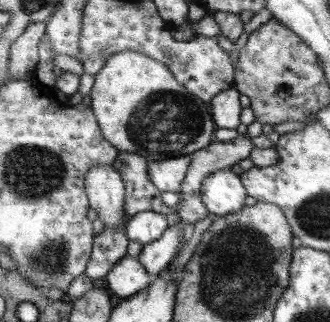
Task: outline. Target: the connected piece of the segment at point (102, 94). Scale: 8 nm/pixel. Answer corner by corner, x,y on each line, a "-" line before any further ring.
133,51
113,55
106,62
89,95
105,139
120,153
133,153
152,163
189,157
212,143
217,127
209,105
177,82
165,64

